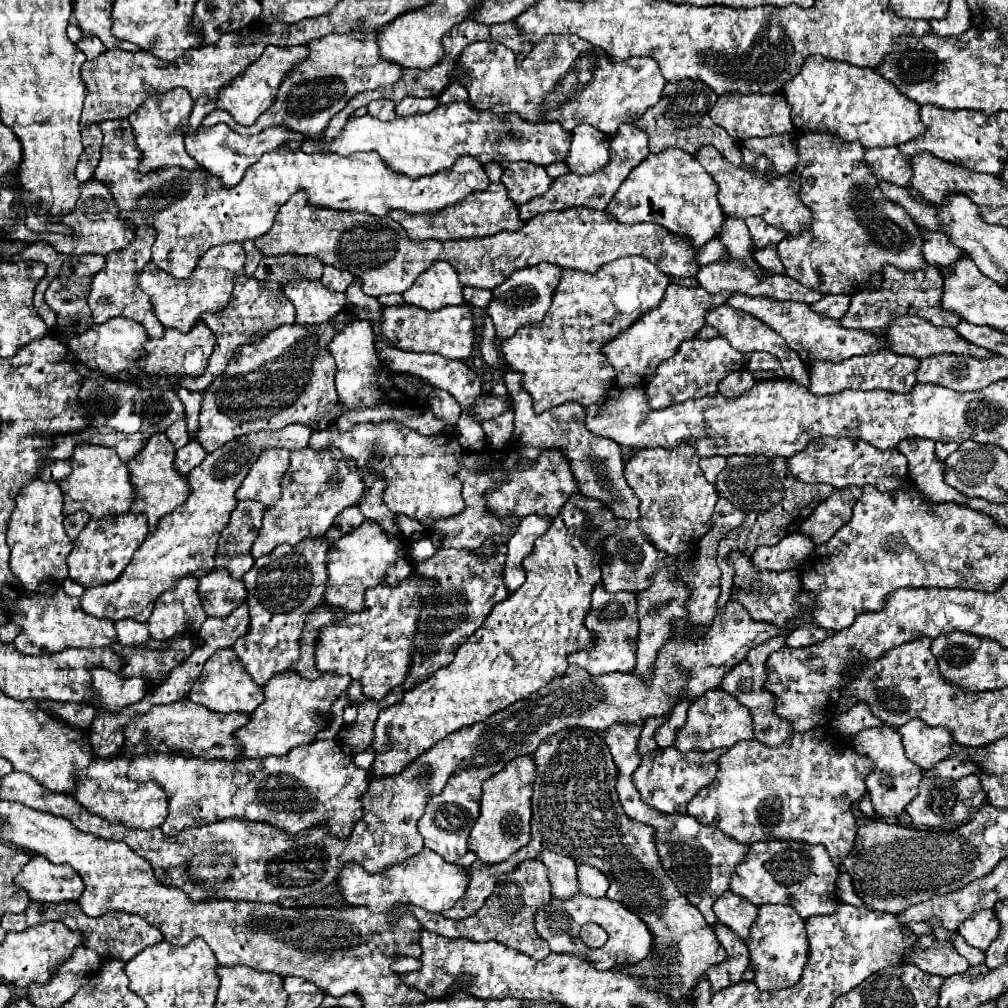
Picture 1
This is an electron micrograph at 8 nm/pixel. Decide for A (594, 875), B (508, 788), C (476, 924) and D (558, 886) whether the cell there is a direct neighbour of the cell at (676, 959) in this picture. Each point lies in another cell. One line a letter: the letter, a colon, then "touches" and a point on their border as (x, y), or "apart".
A: touches (602, 872)
B: touches (529, 822)
C: touches (490, 893)
D: touches (558, 853)

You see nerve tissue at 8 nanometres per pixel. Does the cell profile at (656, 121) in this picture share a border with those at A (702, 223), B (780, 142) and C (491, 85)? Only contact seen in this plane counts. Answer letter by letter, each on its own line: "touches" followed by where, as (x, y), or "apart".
A: touches (673, 147)
B: touches (741, 152)
C: touches (652, 105)

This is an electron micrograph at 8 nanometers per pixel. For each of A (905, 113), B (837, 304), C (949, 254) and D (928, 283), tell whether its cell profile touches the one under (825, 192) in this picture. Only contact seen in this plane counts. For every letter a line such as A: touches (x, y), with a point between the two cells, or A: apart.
A: touches (834, 134)
B: touches (838, 293)
C: touches (922, 247)
D: touches (903, 270)

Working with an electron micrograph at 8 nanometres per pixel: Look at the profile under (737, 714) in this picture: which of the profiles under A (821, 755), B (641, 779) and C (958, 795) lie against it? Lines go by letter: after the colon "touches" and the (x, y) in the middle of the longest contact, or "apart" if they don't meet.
A: touches (737, 742)
B: touches (696, 750)
C: apart

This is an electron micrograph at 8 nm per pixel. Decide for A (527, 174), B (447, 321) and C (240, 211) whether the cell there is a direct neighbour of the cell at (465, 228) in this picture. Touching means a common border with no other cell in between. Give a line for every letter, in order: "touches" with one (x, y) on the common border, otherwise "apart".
A: touches (508, 194)
B: apart
C: touches (441, 210)

